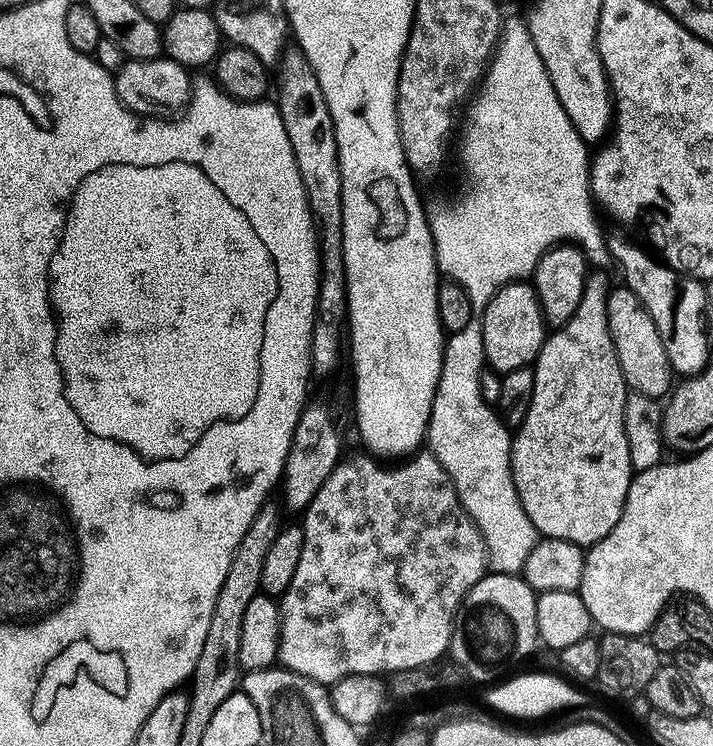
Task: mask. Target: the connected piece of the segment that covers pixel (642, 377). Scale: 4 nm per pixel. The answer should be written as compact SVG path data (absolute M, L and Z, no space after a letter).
M620 286L617 292L616 289L609 291L608 325L629 389L646 394L646 398L663 401L674 388L672 363L668 361L666 346L662 346L662 334L658 334L658 326L654 326L654 318L650 318L650 310L642 306L642 298L627 286Z

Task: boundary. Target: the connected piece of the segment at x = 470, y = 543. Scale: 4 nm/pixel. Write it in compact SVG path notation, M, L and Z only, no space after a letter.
M424 450L411 458L405 459L401 468L383 468L375 455L352 456L341 459L340 465L326 478L326 486L318 490L318 498L303 513L304 545L302 546L302 563L298 565L298 574L294 574L294 582L290 582L290 591L279 601L282 614L282 630L280 631L279 663L289 672L297 672L314 682L325 686L333 686L340 680L352 675L370 675L414 670L436 661L443 661L449 655L452 646L452 635L456 629L456 621L465 598L489 575L488 547L478 530L478 526L466 514L462 502L456 493L450 474L433 456L431 451Z

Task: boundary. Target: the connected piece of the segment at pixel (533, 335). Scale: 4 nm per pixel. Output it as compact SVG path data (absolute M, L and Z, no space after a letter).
M528 282L504 285L493 300L485 303L483 322L487 367L497 373L485 370L481 374L481 392L487 404L496 406L502 398L504 378L501 374L533 367L544 349L550 329L544 321L544 311L535 287Z

